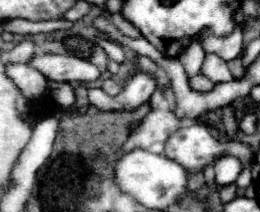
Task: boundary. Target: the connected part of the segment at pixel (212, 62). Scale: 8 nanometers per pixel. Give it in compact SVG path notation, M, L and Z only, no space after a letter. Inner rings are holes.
M206 54L204 58L204 64L202 64L202 70L200 70L204 76L208 76L212 82L230 82L234 80L230 70L228 70L228 64L216 56L216 54Z

